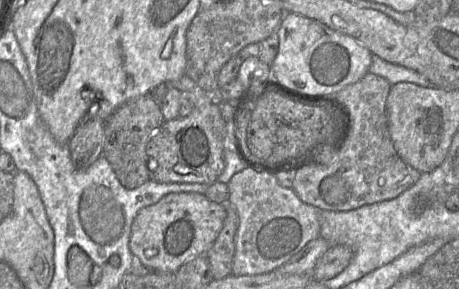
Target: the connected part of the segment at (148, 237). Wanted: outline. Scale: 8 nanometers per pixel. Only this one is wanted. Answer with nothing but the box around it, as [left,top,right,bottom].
[129,192,226,273]

